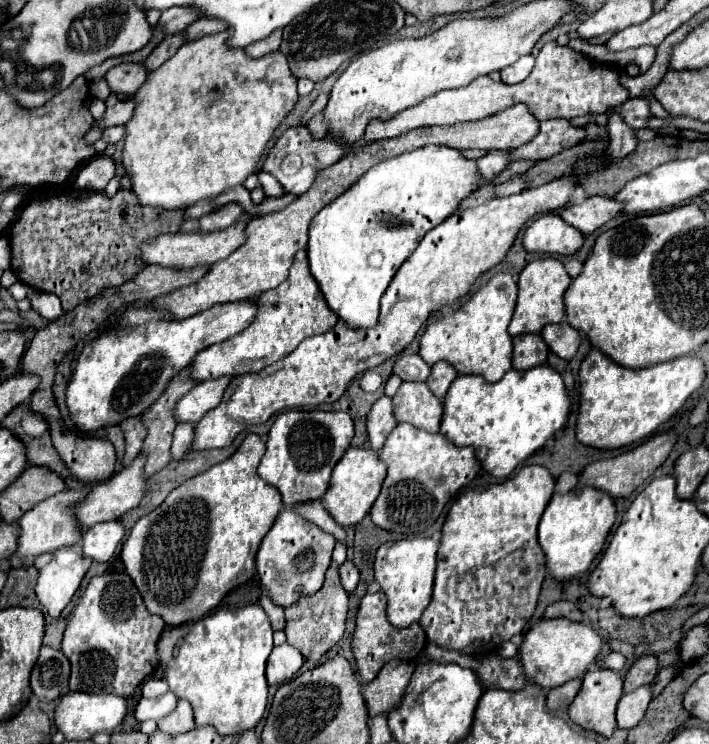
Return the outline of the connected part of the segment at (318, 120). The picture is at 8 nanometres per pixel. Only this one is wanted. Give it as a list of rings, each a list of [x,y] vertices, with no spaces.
[[[322,112],[320,114],[314,114],[310,120],[308,120],[308,132],[312,134],[312,138],[324,138],[326,136],[326,126],[322,124]]]

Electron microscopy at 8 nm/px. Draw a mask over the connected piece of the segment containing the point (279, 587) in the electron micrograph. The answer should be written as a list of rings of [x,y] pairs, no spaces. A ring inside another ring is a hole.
[[[282,508],[274,526],[262,540],[256,554],[256,568],[262,586],[268,590],[278,606],[290,606],[300,596],[310,596],[322,588],[324,574],[332,562],[332,552],[336,538],[318,528],[316,524],[304,520],[294,508]]]

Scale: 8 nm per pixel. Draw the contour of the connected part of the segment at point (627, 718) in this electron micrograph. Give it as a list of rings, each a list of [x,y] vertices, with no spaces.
[[[640,686],[628,694],[624,694],[618,702],[618,712],[616,712],[616,720],[618,720],[618,728],[634,728],[646,714],[648,704],[652,700],[652,686]]]

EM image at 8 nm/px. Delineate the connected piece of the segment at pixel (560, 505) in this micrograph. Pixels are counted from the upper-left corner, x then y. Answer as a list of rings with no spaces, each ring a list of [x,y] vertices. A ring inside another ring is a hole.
[[[584,488],[580,494],[554,494],[538,526],[538,542],[546,556],[546,570],[554,580],[574,580],[584,574],[596,554],[602,552],[608,532],[616,520],[614,500],[594,488]]]

